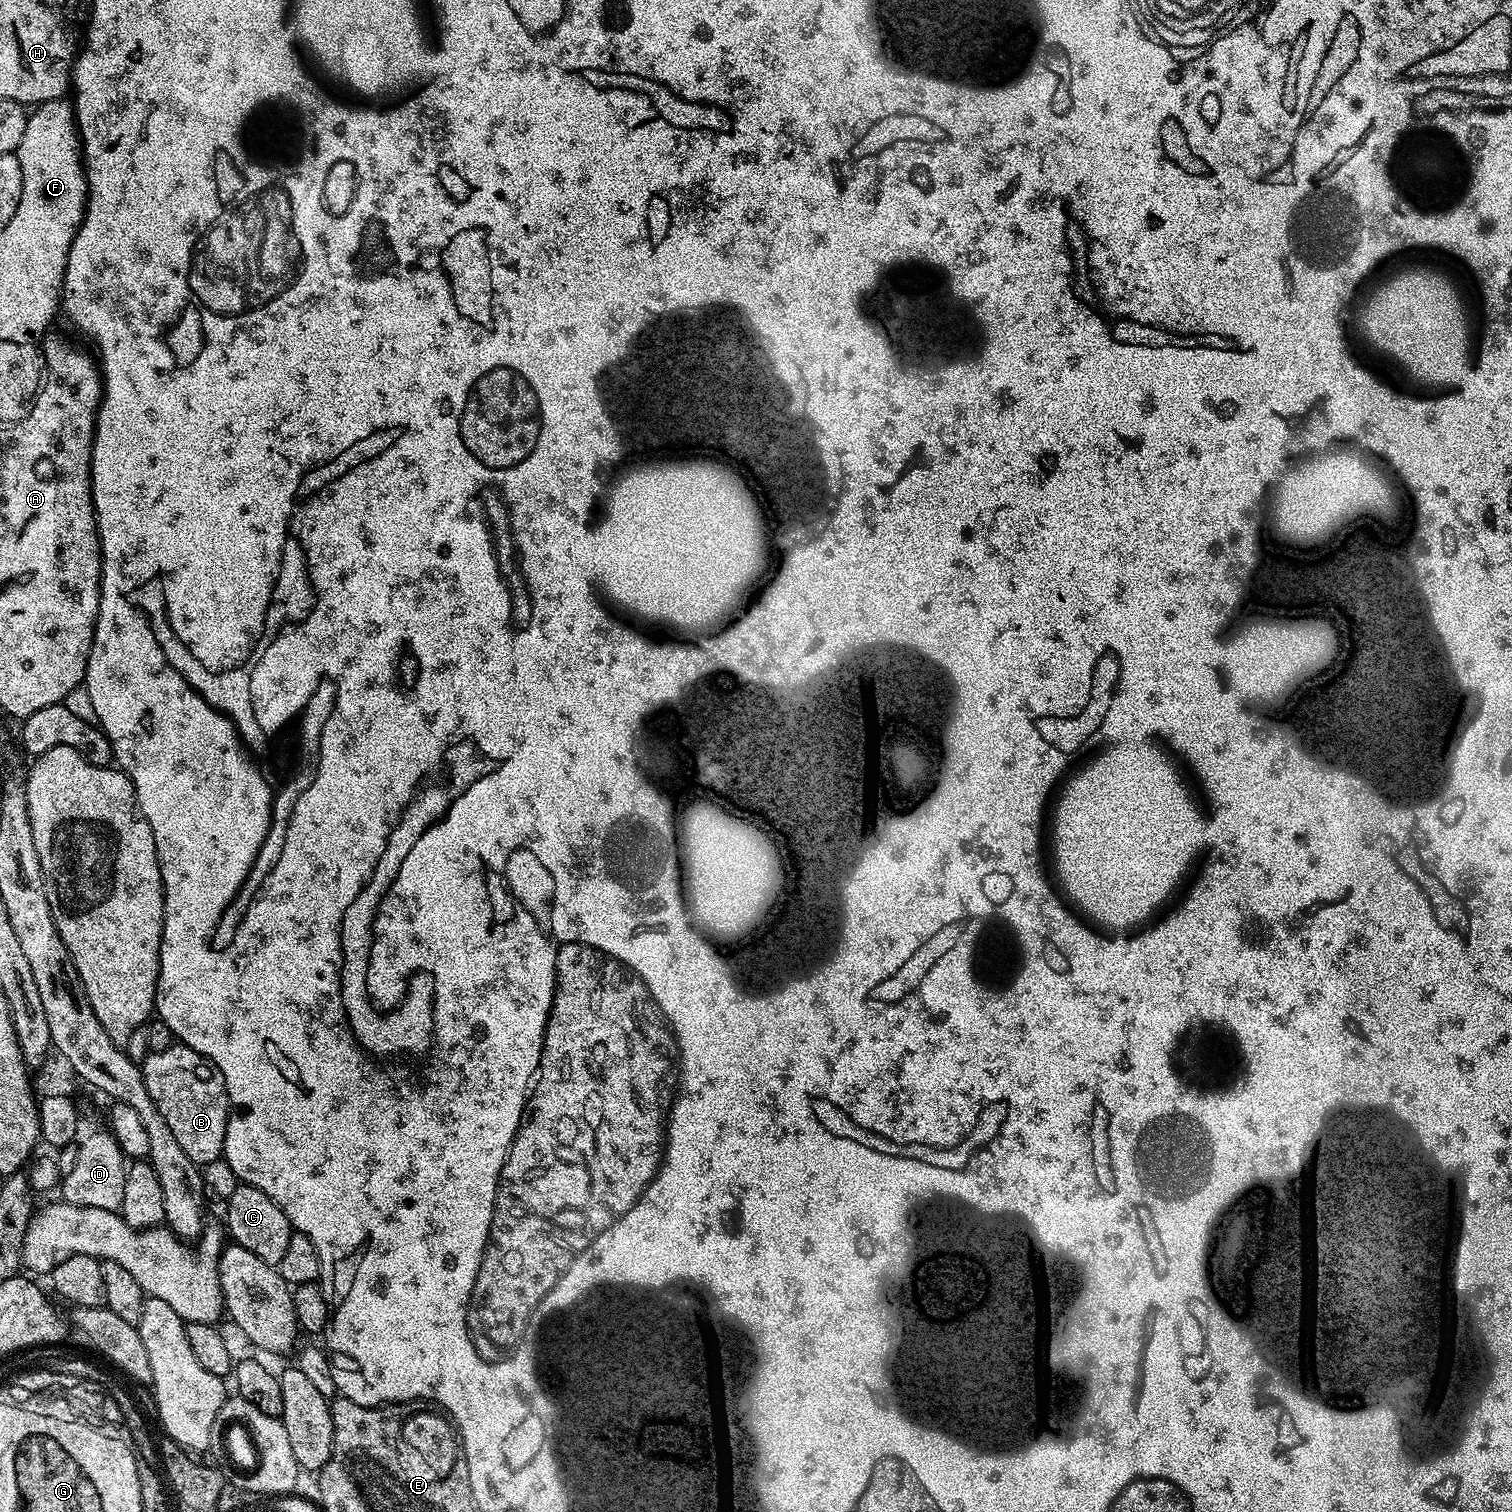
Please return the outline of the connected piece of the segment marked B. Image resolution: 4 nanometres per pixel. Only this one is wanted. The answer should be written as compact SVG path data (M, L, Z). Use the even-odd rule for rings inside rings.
M179 1042L166 1050L149 1051L142 1061L142 1071L146 1091L154 1098L158 1114L162 1114L166 1126L170 1126L186 1158L201 1166L219 1161L224 1154L228 1121L226 1082L220 1071L205 1056Z

